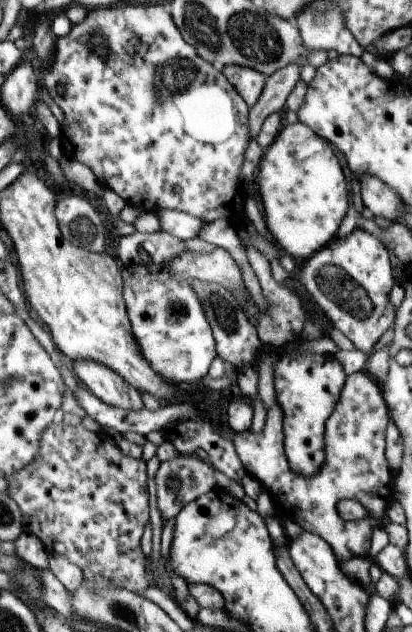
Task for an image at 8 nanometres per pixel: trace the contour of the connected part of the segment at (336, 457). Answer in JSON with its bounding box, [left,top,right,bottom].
[223,370,395,563]

